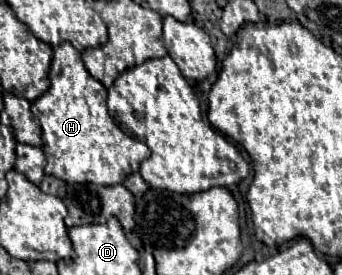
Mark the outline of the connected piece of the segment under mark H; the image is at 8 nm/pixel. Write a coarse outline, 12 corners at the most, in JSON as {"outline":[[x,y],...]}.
{"outline":[[53,51],[31,103],[45,173],[117,185],[151,155],[113,121],[81,53]]}

